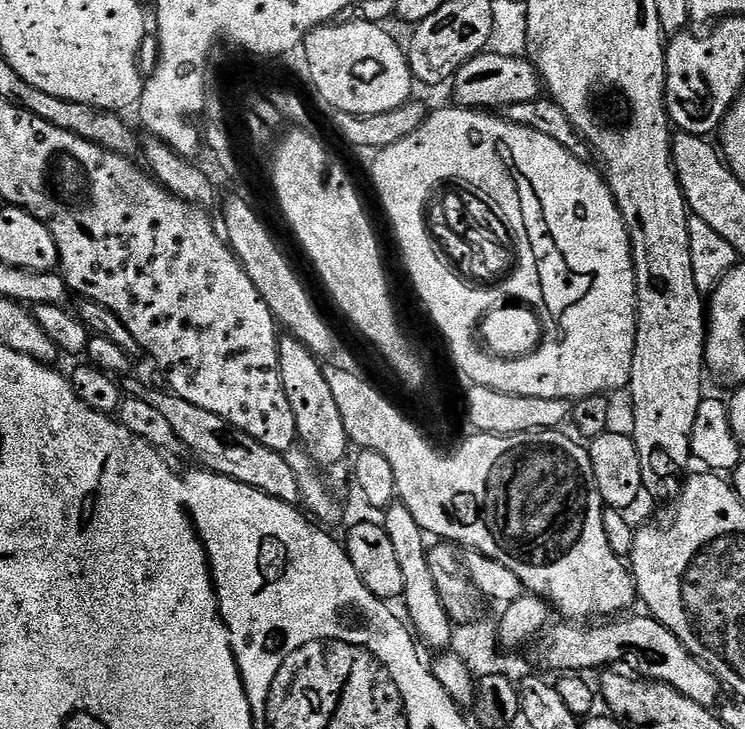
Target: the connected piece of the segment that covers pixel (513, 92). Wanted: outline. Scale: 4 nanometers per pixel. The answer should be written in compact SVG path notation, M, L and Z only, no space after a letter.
M489 50L462 65L456 71L455 84L455 103L461 108L473 110L502 110L506 106L514 106L514 102L530 102L541 99L542 96L540 73L531 60L523 56L507 57Z

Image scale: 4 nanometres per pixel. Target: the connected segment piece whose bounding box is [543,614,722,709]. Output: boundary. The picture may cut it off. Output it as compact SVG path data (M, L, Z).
M643 615L632 616L629 620L616 620L601 628L581 626L576 622L560 622L556 629L553 627L543 637L545 666L555 674L584 674L587 668L604 670L609 666L629 664L633 668L629 669L637 677L668 684L678 690L678 694L686 694L690 702L698 702L698 706L703 708L715 709L718 704L716 695L722 692L720 681L705 664L694 659L684 649L684 643L670 629L652 619L651 615Z

